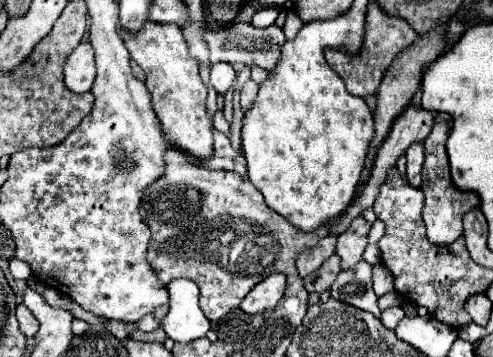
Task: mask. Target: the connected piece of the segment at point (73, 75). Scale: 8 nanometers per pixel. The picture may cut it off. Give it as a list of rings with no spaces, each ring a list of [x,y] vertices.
[[[88,42],[78,44],[78,48],[68,56],[64,64],[64,80],[72,92],[88,92],[96,78],[94,48]]]

